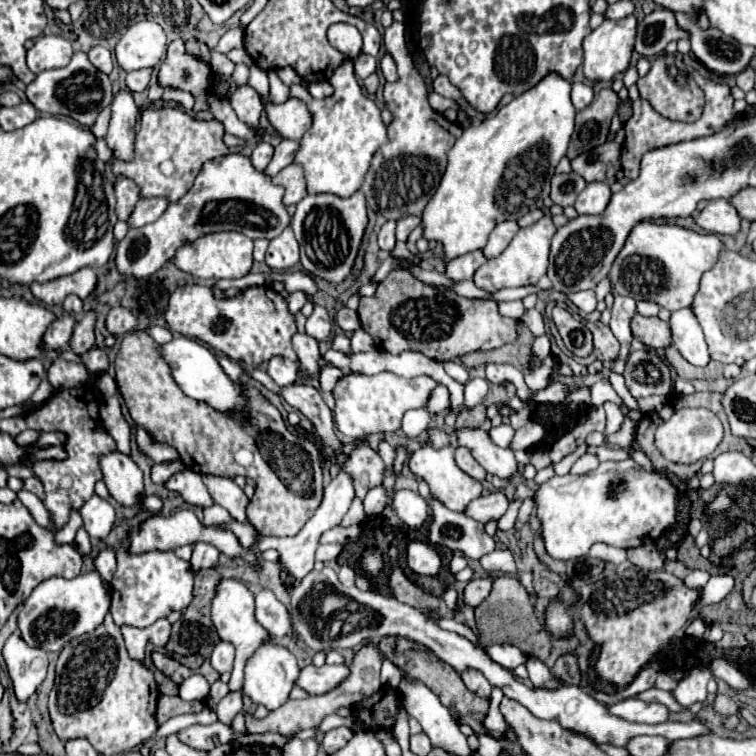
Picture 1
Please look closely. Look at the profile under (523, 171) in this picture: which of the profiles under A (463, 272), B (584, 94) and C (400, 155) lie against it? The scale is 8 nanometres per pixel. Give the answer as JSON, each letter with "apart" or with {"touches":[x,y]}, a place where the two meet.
{"A":{"touches":[460,254]},"B":{"touches":[571,97]},"C":{"touches":[442,176]}}

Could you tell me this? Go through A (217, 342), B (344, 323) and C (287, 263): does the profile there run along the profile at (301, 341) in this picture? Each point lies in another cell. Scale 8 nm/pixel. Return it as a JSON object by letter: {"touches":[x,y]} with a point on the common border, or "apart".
{"A":{"touches":[293,348]},"B":"apart","C":"apart"}

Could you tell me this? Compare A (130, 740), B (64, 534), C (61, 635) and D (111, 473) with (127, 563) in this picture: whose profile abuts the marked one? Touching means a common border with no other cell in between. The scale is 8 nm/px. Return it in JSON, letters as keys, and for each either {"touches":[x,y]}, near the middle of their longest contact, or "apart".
{"A":{"touches":[113,619]},"B":"apart","C":{"touches":[110,596]},"D":"apart"}

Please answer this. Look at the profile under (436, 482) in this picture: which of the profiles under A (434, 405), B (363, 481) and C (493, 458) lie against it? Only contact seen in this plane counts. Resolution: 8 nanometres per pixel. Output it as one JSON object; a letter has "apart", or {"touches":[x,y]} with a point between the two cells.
{"A":"apart","B":"apart","C":{"touches":[441,445]}}

